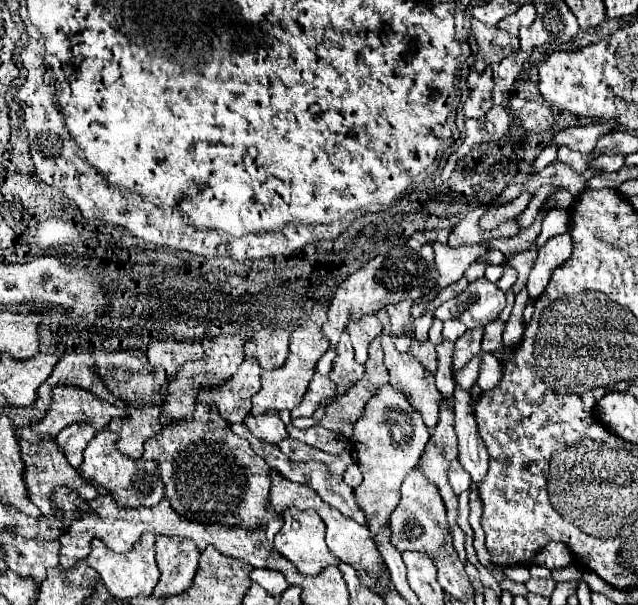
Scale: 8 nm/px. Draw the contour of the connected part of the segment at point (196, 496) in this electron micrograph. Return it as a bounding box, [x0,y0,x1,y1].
[143,403,283,543]

